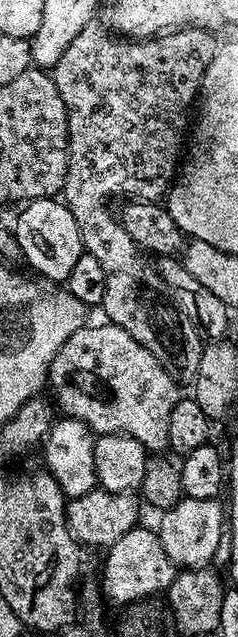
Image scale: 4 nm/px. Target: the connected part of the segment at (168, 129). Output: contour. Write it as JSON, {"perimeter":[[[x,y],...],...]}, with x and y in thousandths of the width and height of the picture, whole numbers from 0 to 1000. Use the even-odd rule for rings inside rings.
{"perimeter":[[[412,35],[353,41],[218,108],[235,141],[252,141],[252,154],[269,154],[286,198],[286,267],[252,308],[294,328],[303,342],[319,342],[353,394],[408,405],[437,424],[437,468],[420,484],[445,488],[441,501],[504,512],[504,518],[538,518],[538,524],[555,524],[555,531],[571,531],[571,537],[588,537],[588,543],[605,543],[605,549],[622,549],[655,568],[706,581],[735,600],[777,606],[832,593],[853,529],[832,510],[765,490],[697,454],[664,433],[660,419],[613,410],[626,407],[588,394],[580,383],[555,380],[513,359],[500,341],[462,334],[445,308],[529,308],[513,311],[618,317],[693,309],[752,268],[807,171],[836,155],[849,124],[874,110],[874,97],[891,97],[908,85],[920,64],[903,52],[870,50],[861,44],[756,44],[639,57],[626,63],[517,60],[433,44]]]}

